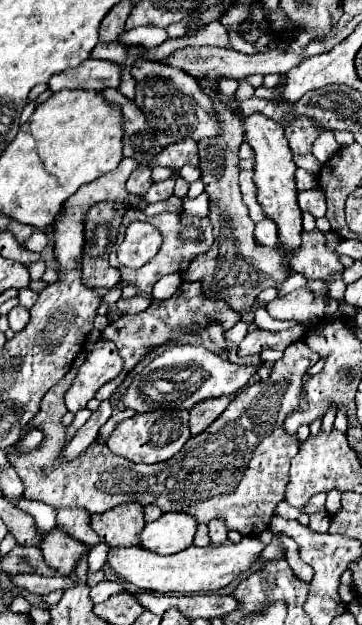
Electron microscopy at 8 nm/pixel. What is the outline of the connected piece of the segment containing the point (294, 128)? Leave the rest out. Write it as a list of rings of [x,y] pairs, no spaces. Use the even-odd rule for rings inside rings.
[[[299,117],[299,119],[291,121],[289,127],[285,129],[285,135],[287,135],[291,151],[301,153],[301,155],[305,155],[305,153],[311,151],[313,141],[315,141],[315,137],[319,133],[321,133],[321,129],[315,127],[313,121],[307,119],[307,117]]]

